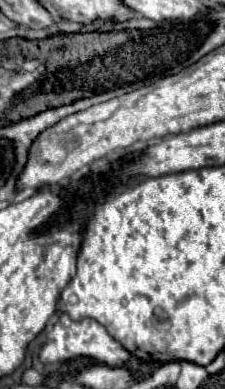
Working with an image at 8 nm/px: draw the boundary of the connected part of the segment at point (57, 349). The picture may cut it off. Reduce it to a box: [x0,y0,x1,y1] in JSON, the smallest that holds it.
[39,314,131,368]

